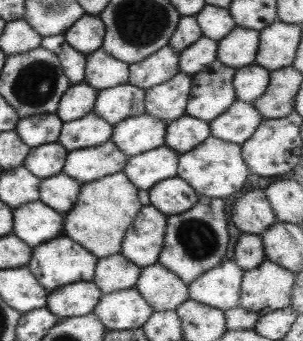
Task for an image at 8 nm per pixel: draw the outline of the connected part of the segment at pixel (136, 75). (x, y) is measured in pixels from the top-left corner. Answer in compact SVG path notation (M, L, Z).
M161 47L142 61L128 64L127 83L143 90L160 85L179 72L178 62L179 54L174 49Z

